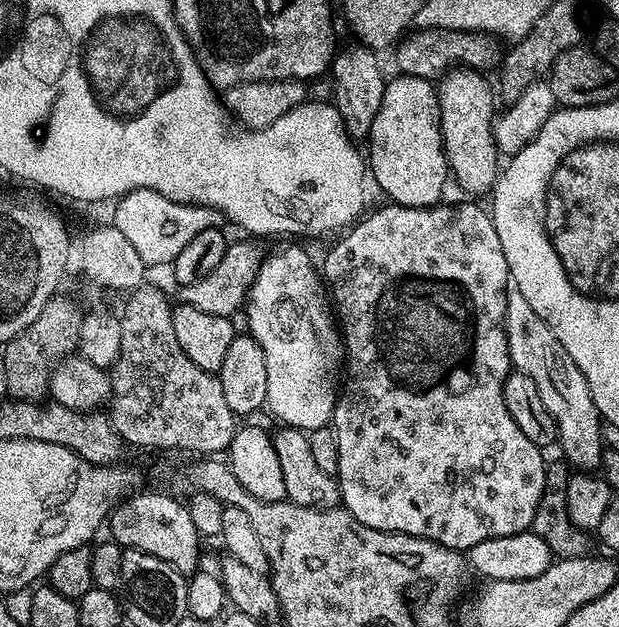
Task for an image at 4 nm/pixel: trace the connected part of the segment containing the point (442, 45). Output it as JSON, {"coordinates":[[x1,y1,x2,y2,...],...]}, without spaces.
{"coordinates":[[416,29,411,33,408,33,393,50,395,62,399,65,397,68,399,74,439,80,447,71,456,69,456,67,491,72,491,69,495,65,496,69,505,58,504,43,494,34,428,29]]}

